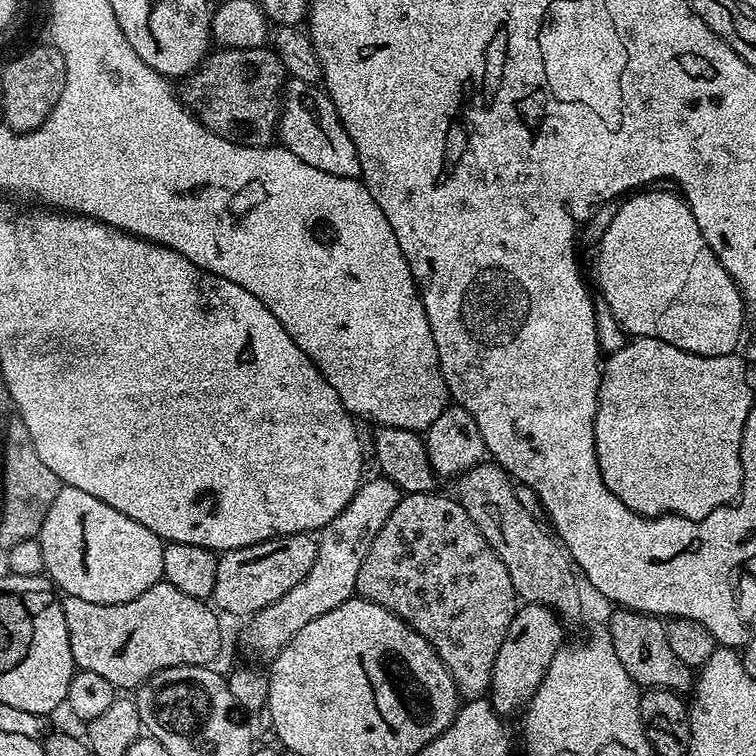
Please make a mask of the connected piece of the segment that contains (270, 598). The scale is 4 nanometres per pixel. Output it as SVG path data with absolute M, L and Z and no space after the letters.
M299 532L219 553L218 575L214 578L212 591L215 607L221 613L229 612L232 616L251 618L266 606L278 602L286 590L298 586L298 582L310 574L310 566L314 566L316 557L316 541L315 535Z

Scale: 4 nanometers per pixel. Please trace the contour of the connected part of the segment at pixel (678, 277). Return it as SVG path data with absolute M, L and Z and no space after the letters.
M640 190L629 195L623 201L624 205L612 216L612 221L608 224L608 229L604 232L604 237L600 240L600 257L596 260L596 280L600 283L600 292L604 295L603 307L610 310L613 318L620 323L629 337L649 336L658 338L662 342L670 342L670 346L678 346L678 350L686 350L690 354L699 356L730 356L737 351L740 344L740 335L744 332L744 308L746 301L740 292L740 287L726 274L722 262L710 250L702 230L698 230L696 215L690 210L687 200L681 198L675 191L672 192L652 192L656 190Z

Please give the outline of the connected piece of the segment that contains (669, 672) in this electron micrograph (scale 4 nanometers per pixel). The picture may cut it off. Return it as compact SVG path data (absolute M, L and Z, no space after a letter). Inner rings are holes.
M617 607L616 613L606 621L610 638L614 642L613 655L626 666L626 674L638 686L645 689L671 688L673 692L688 694L694 688L694 672L686 662L674 654L667 637L666 624L659 616L647 616L629 608Z

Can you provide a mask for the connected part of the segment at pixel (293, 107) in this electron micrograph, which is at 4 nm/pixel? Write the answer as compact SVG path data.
M293 79L285 83L280 102L278 140L286 150L290 150L290 154L306 162L308 166L314 166L316 170L326 170L326 174L347 180L360 175L356 143L346 134L338 118L338 110L334 110L334 102L323 87Z

